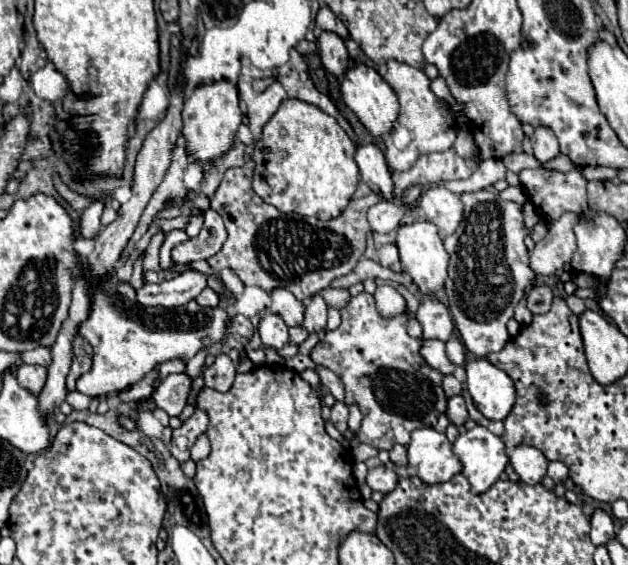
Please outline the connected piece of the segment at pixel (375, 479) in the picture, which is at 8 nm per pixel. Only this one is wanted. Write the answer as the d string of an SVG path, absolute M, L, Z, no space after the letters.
M380 464L380 466L376 466L376 468L370 468L370 470L368 470L368 476L366 476L366 484L368 484L372 490L378 490L378 492L382 492L382 494L394 490L396 482L398 482L396 472L390 470L390 468L386 468L384 464Z

